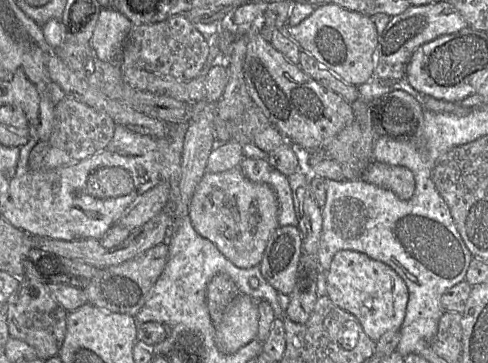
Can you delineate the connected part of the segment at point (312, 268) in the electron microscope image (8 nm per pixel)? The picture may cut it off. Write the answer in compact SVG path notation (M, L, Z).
M302 253L298 262L296 282L289 294L290 302L286 316L293 322L303 324L311 316L317 297L317 277L320 265L317 256Z

